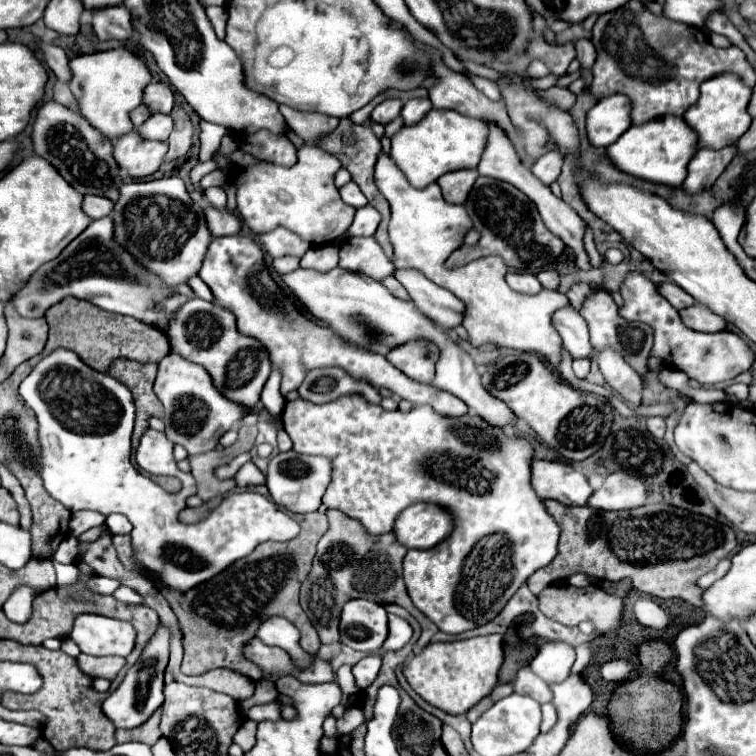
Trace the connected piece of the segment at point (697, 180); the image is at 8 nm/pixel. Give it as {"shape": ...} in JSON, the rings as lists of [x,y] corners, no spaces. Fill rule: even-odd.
{"shape":[[[735,145],[725,147],[721,151],[699,149],[687,165],[687,177],[681,187],[685,187],[685,193],[691,195],[695,195],[697,191],[705,191],[705,187],[711,187],[717,181],[717,177],[721,175],[721,171],[725,171],[733,157]]]}

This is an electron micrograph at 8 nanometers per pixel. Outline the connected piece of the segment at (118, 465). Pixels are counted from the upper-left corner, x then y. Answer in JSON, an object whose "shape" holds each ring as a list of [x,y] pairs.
{"shape":[[[61,347],[51,355],[47,355],[45,359],[41,359],[19,385],[19,395],[35,411],[39,421],[39,443],[43,449],[39,461],[39,473],[49,495],[61,501],[71,511],[91,509],[103,515],[111,515],[111,513],[125,515],[135,529],[131,531],[131,547],[135,551],[133,555],[135,561],[169,589],[181,593],[189,591],[199,583],[213,579],[237,559],[247,557],[259,543],[289,541],[297,537],[299,523],[293,521],[277,505],[271,507],[271,501],[265,499],[263,495],[257,495],[255,491],[243,491],[225,497],[221,505],[209,513],[207,519],[199,521],[205,523],[205,527],[203,525],[199,527],[195,523],[191,525],[181,523],[179,513],[187,507],[187,499],[197,493],[195,477],[191,473],[183,473],[177,467],[177,479],[181,479],[183,487],[179,493],[171,495],[165,489],[161,489],[157,483],[153,483],[149,477],[141,475],[131,465],[131,433],[135,421],[133,395],[117,379],[109,377],[107,373],[97,373],[89,365],[81,363],[81,359],[77,359],[77,353]]]}

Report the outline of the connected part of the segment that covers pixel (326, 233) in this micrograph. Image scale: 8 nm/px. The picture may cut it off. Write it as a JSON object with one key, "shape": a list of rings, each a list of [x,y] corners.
{"shape":[[[303,145],[299,149],[299,161],[293,167],[261,161],[257,165],[239,169],[237,211],[241,213],[247,227],[257,235],[285,227],[311,245],[333,243],[349,229],[355,215],[355,209],[341,201],[339,191],[333,185],[335,171],[339,167],[339,159],[331,153],[317,145]]]}

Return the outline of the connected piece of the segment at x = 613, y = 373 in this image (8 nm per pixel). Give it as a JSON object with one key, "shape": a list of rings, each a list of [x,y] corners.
{"shape":[[[605,349],[597,355],[597,363],[599,369],[605,377],[605,381],[609,383],[609,387],[621,395],[623,401],[631,403],[631,405],[641,405],[641,389],[643,389],[643,381],[641,377],[625,363],[625,359],[613,351],[613,349]]]}

